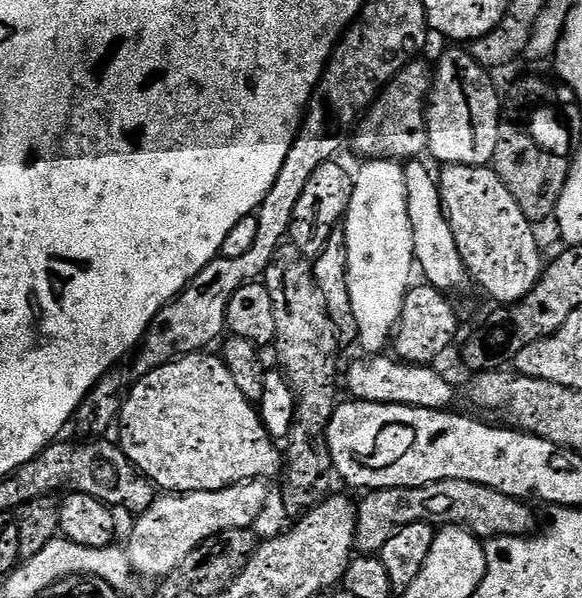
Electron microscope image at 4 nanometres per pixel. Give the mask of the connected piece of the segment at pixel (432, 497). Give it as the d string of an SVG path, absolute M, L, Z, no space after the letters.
M442 479L409 489L373 489L361 497L364 498L360 505L358 501L356 509L356 549L364 555L379 554L386 539L390 539L402 527L419 521L429 522L436 527L459 527L477 539L527 537L536 525L531 504L466 479Z

